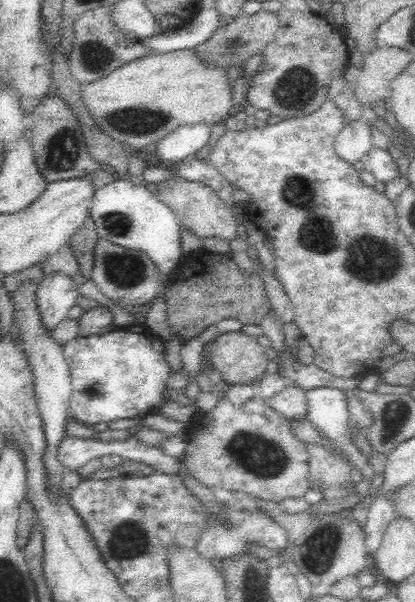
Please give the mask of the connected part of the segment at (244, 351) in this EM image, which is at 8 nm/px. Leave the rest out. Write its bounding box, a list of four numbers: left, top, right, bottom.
[210,331,268,384]

